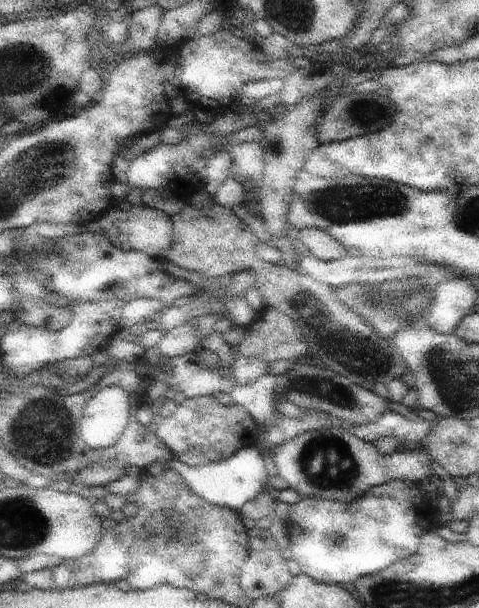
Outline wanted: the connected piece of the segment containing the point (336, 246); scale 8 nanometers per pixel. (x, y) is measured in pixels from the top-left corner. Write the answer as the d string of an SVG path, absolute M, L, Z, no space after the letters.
M303 227L301 242L307 247L310 255L322 261L334 261L349 256L347 249L342 247L329 233L317 227Z

